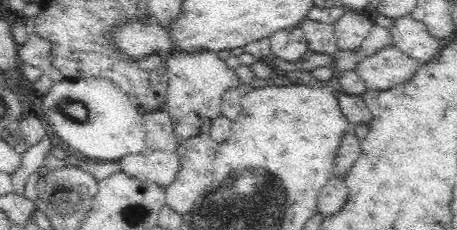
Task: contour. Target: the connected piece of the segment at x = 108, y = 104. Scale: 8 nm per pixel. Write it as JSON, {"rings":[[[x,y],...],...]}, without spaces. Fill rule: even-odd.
{"rings":[[[94,77],[60,80],[46,95],[39,95],[37,111],[46,126],[85,160],[114,162],[145,148],[146,132],[139,111],[110,80]]]}

